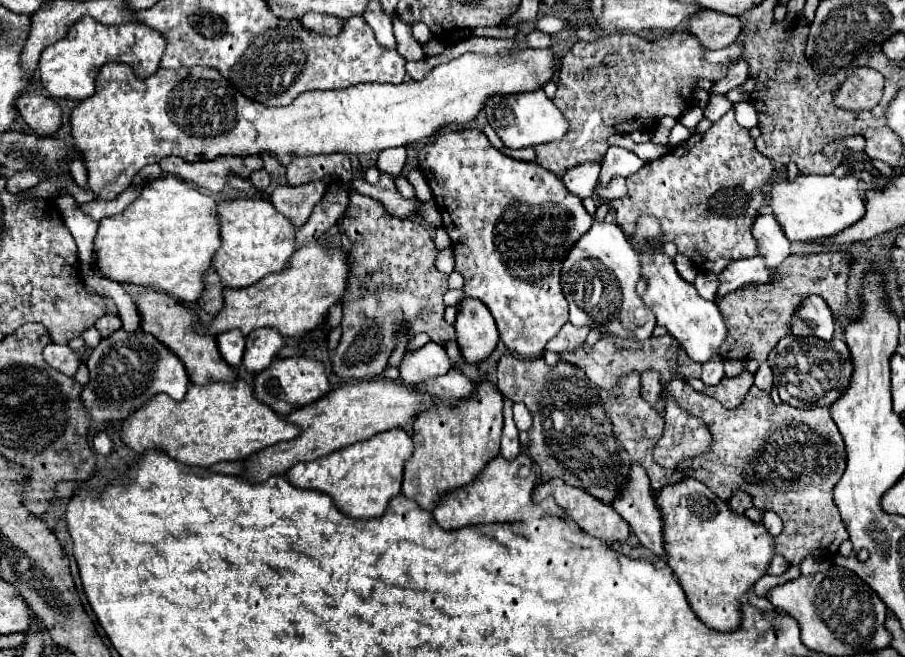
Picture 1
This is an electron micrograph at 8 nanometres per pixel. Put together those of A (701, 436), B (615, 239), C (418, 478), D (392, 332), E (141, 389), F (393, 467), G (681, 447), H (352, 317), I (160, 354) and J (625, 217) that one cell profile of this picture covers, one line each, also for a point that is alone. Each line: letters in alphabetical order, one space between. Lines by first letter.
A G
B
C
D H
E I
F
J

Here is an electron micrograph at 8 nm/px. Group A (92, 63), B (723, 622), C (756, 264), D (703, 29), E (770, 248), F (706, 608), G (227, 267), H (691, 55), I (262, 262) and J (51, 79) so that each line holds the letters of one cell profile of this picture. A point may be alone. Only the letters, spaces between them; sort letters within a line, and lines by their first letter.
A J
B F
C
D
E
G I
H

